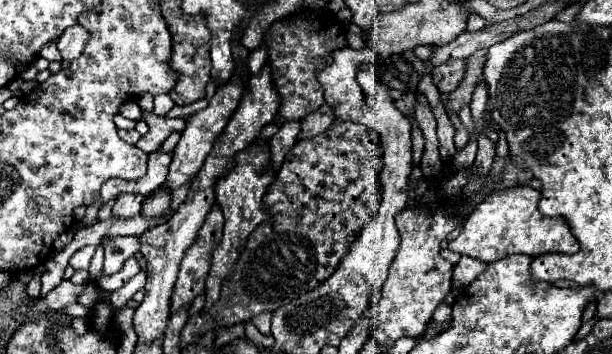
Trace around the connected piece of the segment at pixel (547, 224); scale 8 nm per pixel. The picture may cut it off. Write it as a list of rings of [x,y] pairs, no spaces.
[[[514,186],[504,188],[500,192],[492,192],[482,204],[476,206],[476,210],[470,212],[470,216],[464,220],[462,232],[452,242],[448,242],[448,248],[452,252],[478,258],[486,264],[510,254],[528,254],[534,258],[546,252],[576,252],[578,240],[574,238],[570,224],[564,218],[542,216],[536,206],[538,200],[540,192],[528,186]]]

